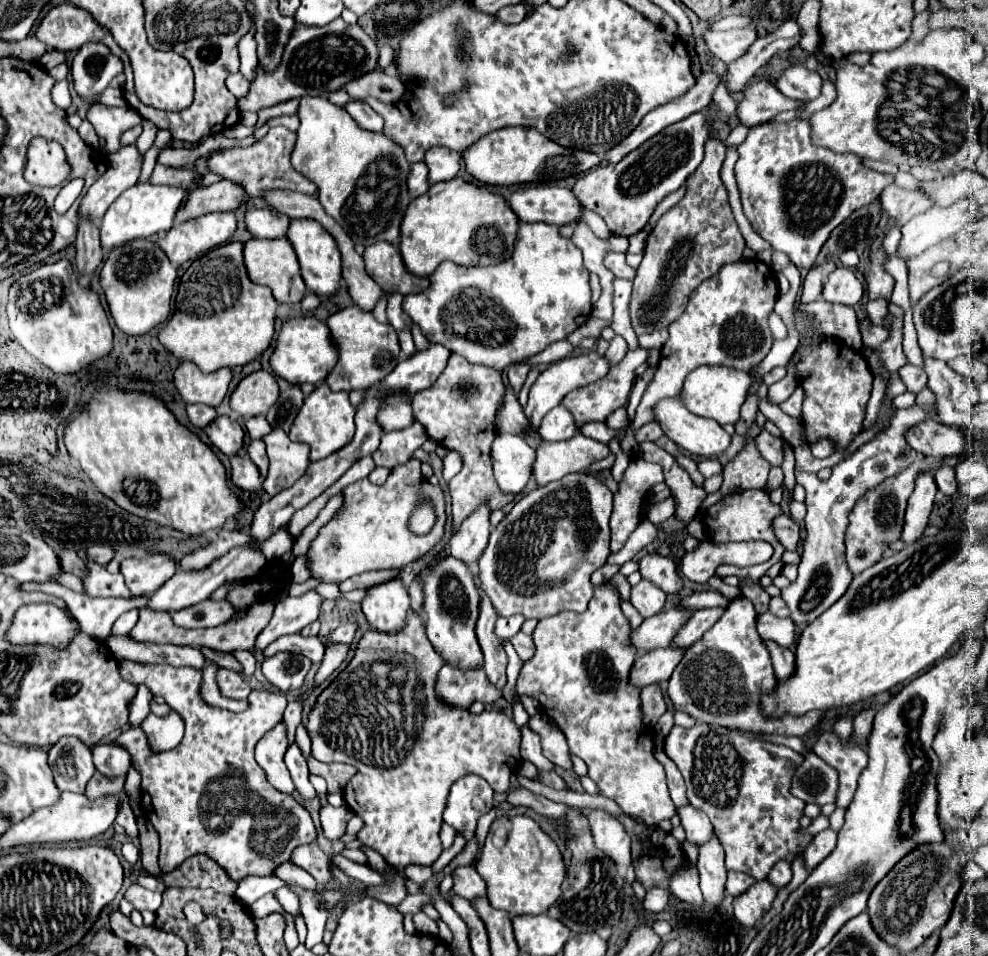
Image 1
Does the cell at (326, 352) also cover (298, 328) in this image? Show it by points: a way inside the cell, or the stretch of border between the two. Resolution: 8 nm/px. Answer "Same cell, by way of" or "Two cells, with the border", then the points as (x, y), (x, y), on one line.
Same cell, by way of (313, 336)

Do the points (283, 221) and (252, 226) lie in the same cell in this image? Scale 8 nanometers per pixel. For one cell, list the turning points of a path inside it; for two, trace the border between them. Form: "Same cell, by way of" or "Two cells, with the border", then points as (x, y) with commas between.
Same cell, by way of (268, 227)

